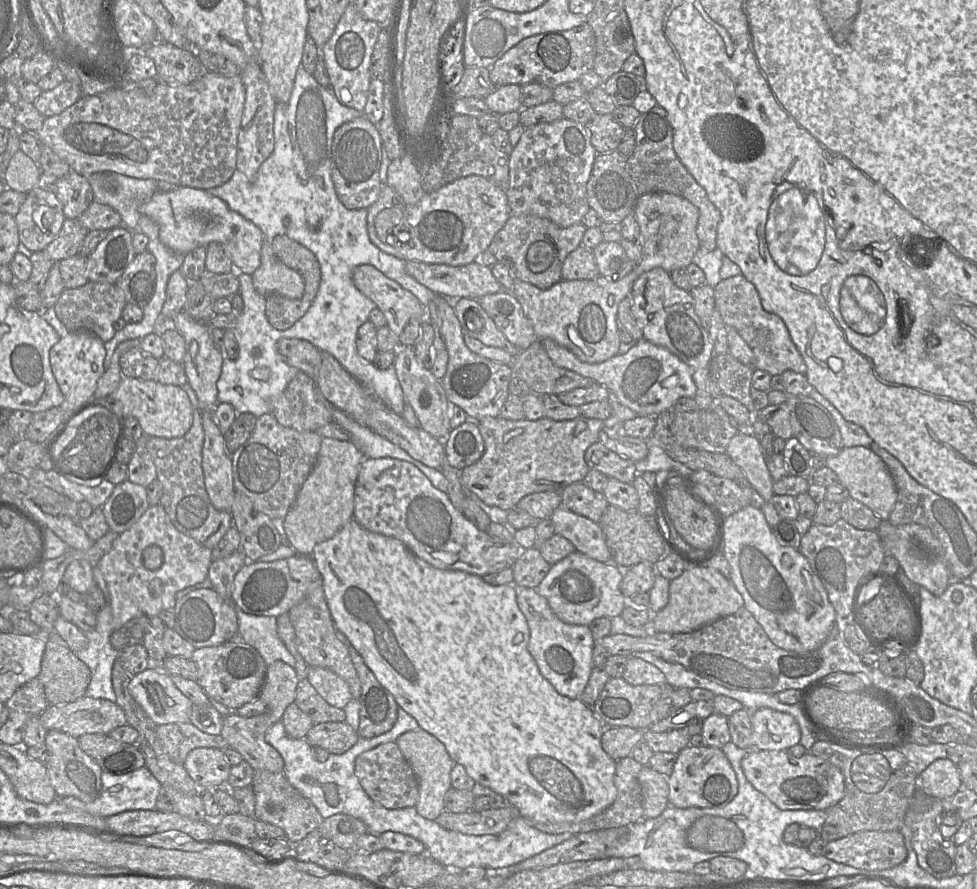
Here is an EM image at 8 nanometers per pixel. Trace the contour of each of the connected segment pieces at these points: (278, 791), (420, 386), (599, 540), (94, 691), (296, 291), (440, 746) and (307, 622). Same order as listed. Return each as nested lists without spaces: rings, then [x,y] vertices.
[[[254,770],[252,787],[255,795],[254,818],[280,827],[292,845],[320,827],[323,818],[318,809],[290,784],[283,772]]]
[[[399,346],[395,351],[394,367],[404,393],[404,401],[411,404],[420,427],[439,441],[444,441],[452,430],[449,419],[449,401],[441,380],[437,379],[416,357],[414,347]]]
[[[560,506],[550,517],[555,533],[569,540],[586,556],[603,563],[612,562],[611,553],[598,523]]]
[[[97,564],[93,567],[93,575],[96,585],[104,595],[105,604],[96,613],[97,623],[95,628],[86,632],[87,646],[75,654],[87,665],[91,673],[91,681],[86,689],[85,696],[116,702],[116,695],[112,687],[112,668],[115,661],[119,659],[120,652],[114,649],[110,643],[110,636],[114,631],[112,628],[110,593]]]
[[[264,240],[260,266],[251,276],[255,290],[262,295],[277,293],[299,299],[304,294],[305,282],[302,275],[278,259],[271,240]]]
[[[422,728],[403,733],[395,743],[412,767],[418,781],[419,799],[415,806],[418,814],[428,820],[435,820],[444,811],[444,797],[452,788],[451,770],[454,761],[444,744]]]
[[[321,574],[309,587],[305,597],[289,611],[290,621],[295,629],[296,646],[310,667],[324,667],[332,670],[348,684],[352,699],[361,696],[361,683],[352,662],[348,647],[337,637],[337,628],[324,597]]]

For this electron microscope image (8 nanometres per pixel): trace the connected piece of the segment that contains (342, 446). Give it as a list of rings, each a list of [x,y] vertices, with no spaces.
[[[322,438],[316,463],[284,520],[287,543],[297,554],[311,556],[317,544],[332,538],[353,519],[355,486],[363,459],[353,441]]]

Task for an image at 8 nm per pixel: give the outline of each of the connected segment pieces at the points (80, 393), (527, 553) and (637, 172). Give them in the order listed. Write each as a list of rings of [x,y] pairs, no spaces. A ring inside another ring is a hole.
[[[70,331],[52,346],[49,352],[50,366],[64,396],[60,405],[63,411],[68,413],[93,397],[97,382],[104,373],[105,356],[104,342],[88,331]]]
[[[537,548],[522,550],[522,555],[512,566],[514,584],[517,588],[537,588],[550,568]]]
[[[656,105],[651,110],[641,113],[633,129],[635,132],[635,149],[626,160],[626,171],[638,196],[647,193],[669,193],[686,199],[698,211],[696,234],[699,240],[699,249],[704,251],[715,250],[721,214],[709,199],[705,189],[678,158],[673,146],[673,128],[666,110]]]

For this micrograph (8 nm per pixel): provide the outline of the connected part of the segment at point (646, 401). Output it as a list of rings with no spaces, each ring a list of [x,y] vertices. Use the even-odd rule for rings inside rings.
[[[644,338],[636,341],[625,354],[617,354],[600,363],[583,362],[569,349],[551,339],[537,341],[541,341],[555,365],[591,378],[606,387],[622,405],[639,416],[657,416],[664,410],[673,408],[674,403],[681,397],[694,398],[697,391],[689,366],[666,348]]]

